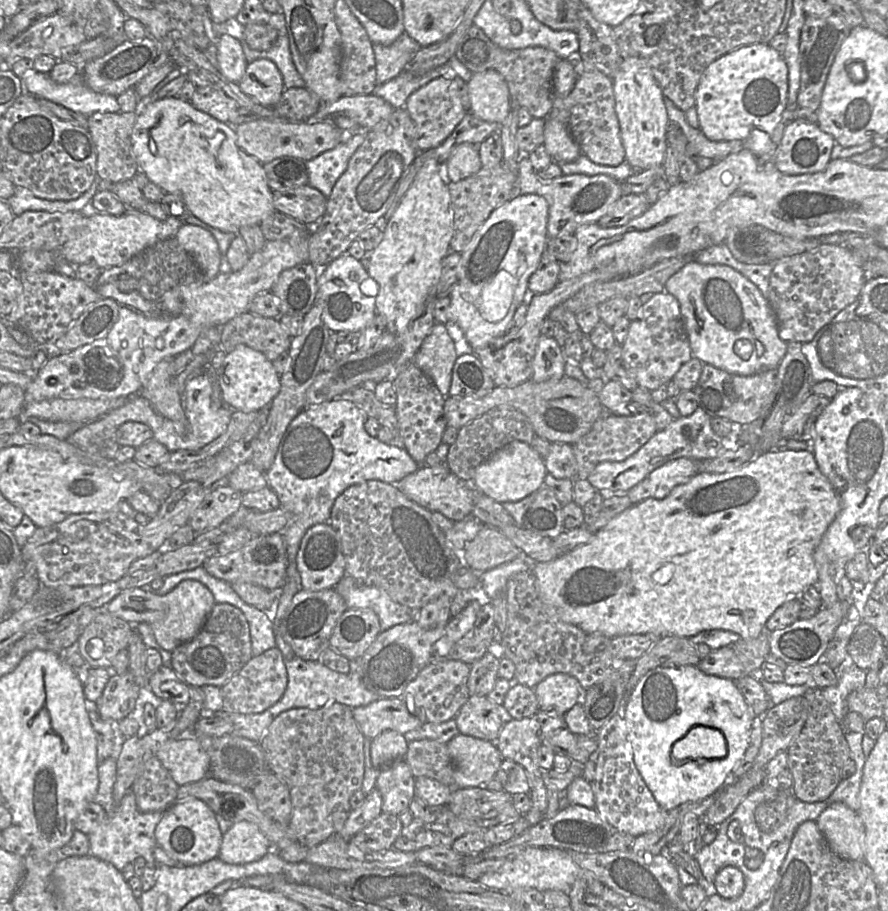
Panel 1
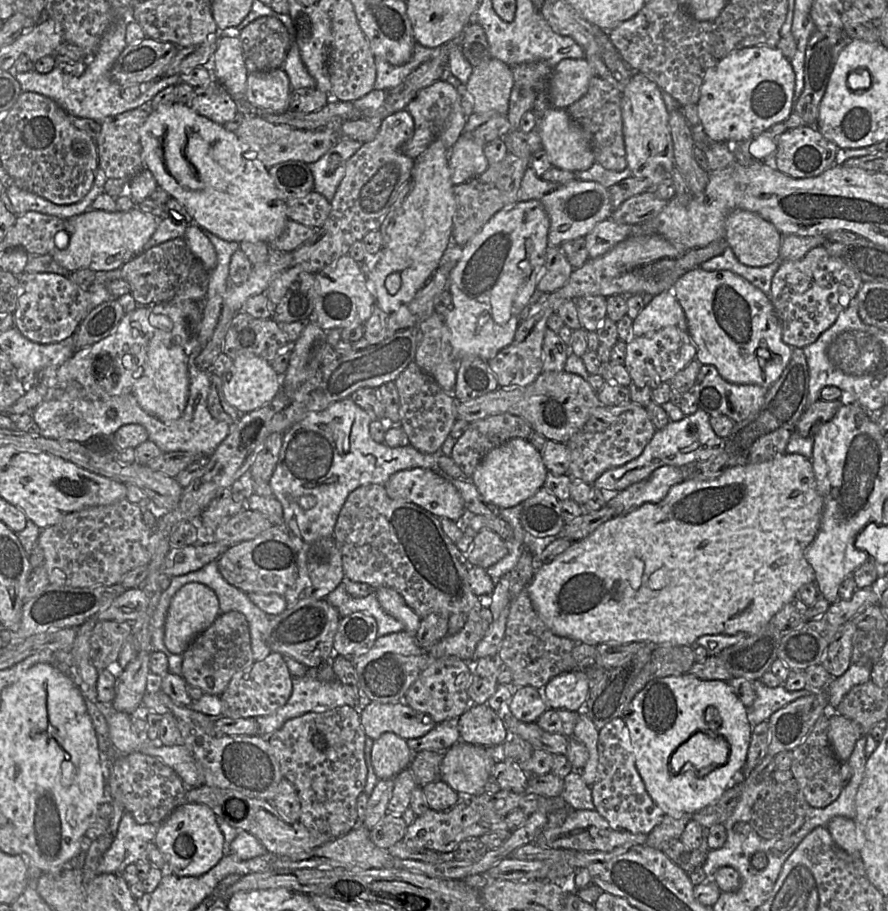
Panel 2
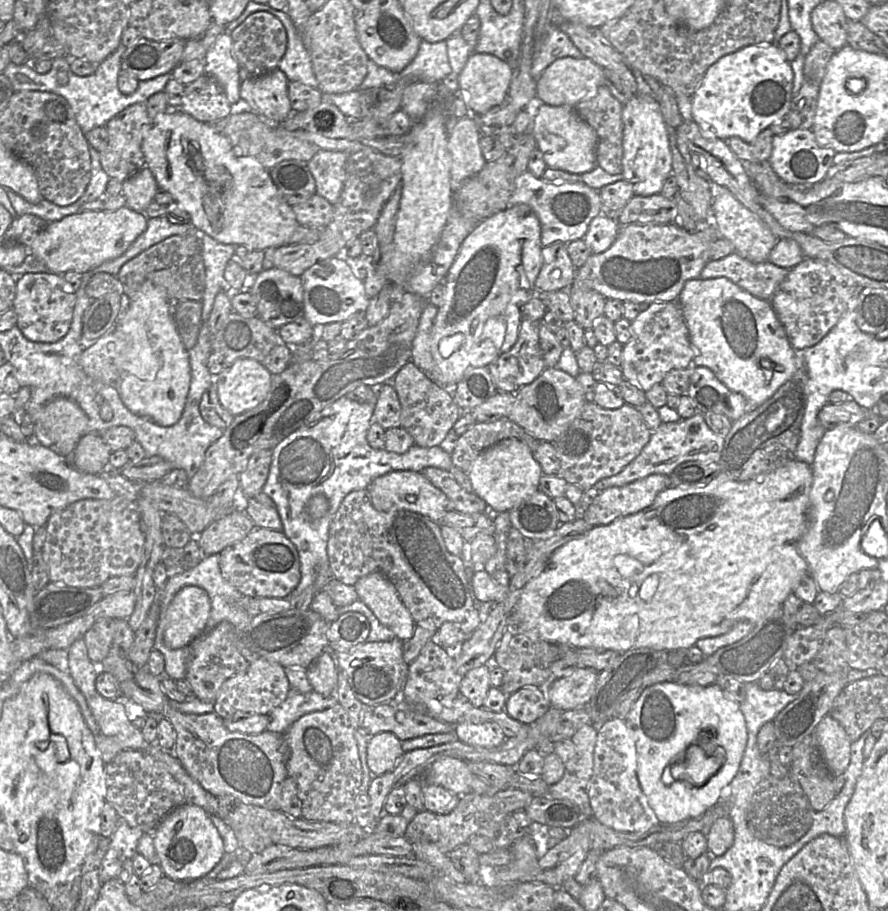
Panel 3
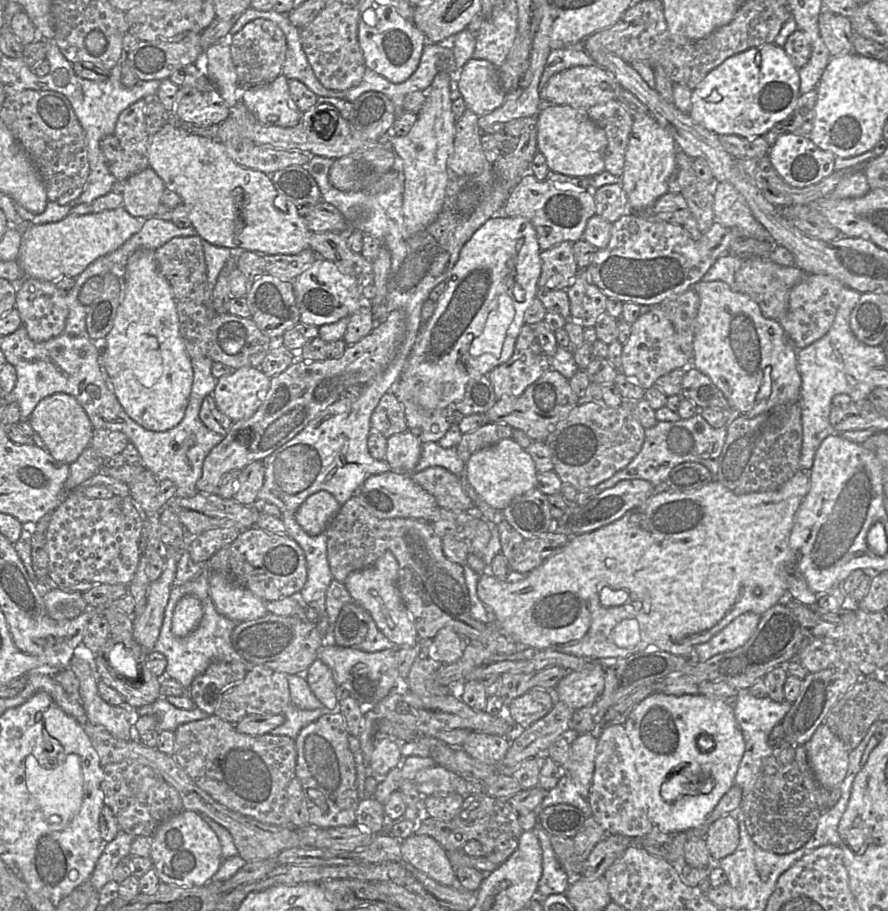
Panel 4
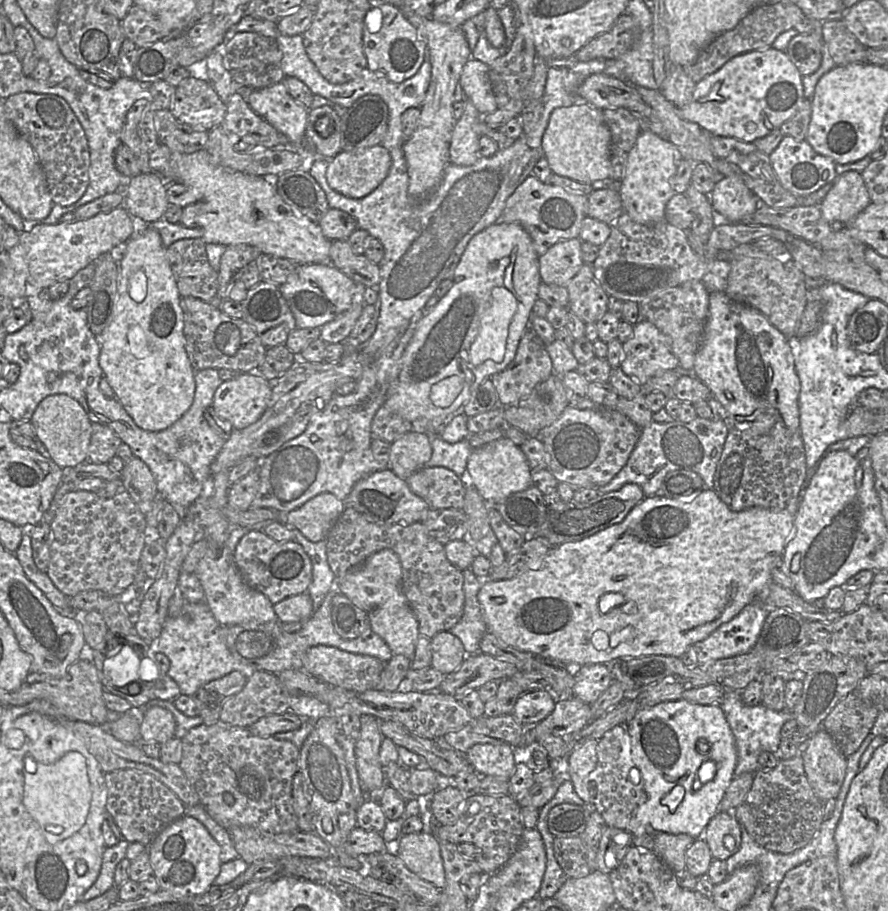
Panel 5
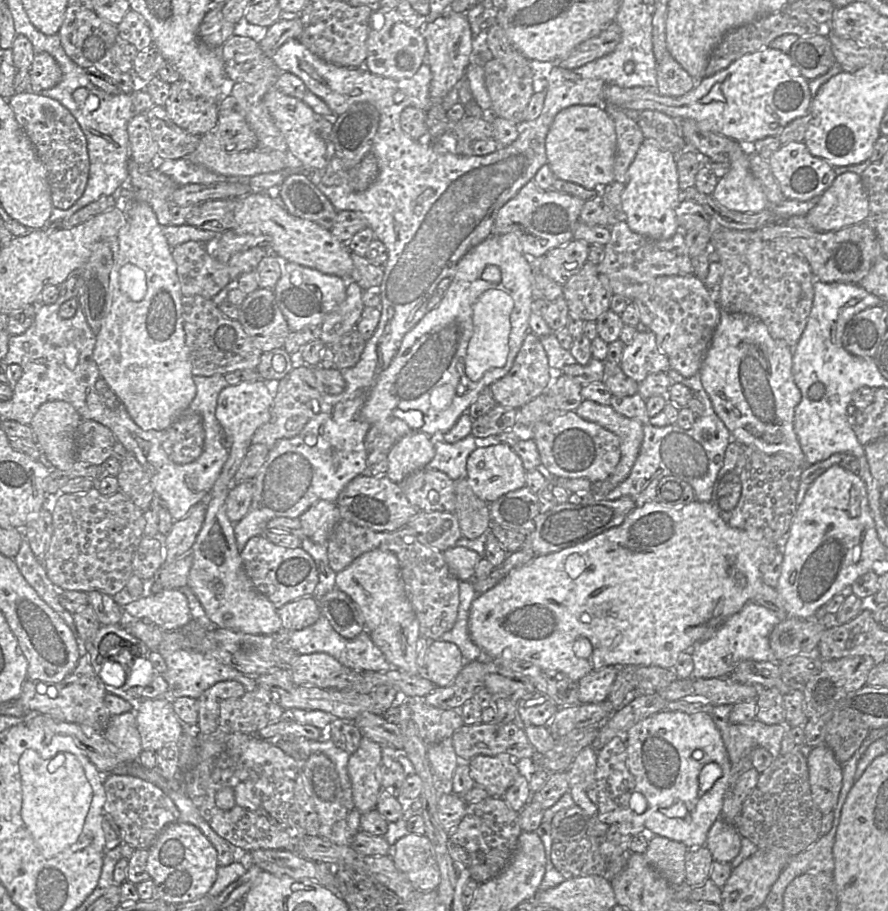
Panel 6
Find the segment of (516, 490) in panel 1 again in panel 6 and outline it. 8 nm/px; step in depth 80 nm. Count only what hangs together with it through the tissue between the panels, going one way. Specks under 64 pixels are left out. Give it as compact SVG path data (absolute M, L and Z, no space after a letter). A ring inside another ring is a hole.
M501 442L477 446L467 459L466 469L467 479L474 493L489 504L508 492L526 486L526 470L521 458L509 445Z

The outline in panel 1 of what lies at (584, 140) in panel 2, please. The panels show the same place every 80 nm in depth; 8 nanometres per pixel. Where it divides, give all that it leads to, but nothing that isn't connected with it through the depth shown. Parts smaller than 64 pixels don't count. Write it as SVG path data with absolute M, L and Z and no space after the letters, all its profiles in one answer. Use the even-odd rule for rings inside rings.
M546 118L544 144L553 162L574 162L580 155L579 145L562 122Z

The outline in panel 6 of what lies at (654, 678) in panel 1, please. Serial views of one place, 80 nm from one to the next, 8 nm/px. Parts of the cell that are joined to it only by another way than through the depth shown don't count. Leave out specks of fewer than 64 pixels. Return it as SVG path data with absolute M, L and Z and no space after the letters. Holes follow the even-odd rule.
M657 712L628 731L626 745L629 770L636 782L634 791L642 793L648 803L646 833L681 842L688 849L705 846L708 831L722 817L724 798L734 784L734 765L711 714ZM711 762L721 767L721 775L712 785L700 785L701 770Z

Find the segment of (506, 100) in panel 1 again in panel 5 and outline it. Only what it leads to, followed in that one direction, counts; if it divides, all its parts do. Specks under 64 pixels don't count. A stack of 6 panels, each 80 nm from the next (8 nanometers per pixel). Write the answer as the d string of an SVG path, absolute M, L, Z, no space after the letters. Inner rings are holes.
M472 57L465 63L460 79L464 97L469 99L481 116L498 109L489 79L489 66Z

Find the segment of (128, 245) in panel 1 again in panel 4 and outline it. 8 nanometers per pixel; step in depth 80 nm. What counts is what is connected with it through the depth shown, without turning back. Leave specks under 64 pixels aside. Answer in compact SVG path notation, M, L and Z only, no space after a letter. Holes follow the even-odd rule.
M124 206L99 213L67 215L58 222L32 223L23 234L16 261L26 278L55 283L64 276L75 278L99 257L120 248L139 232L146 219L132 216Z

